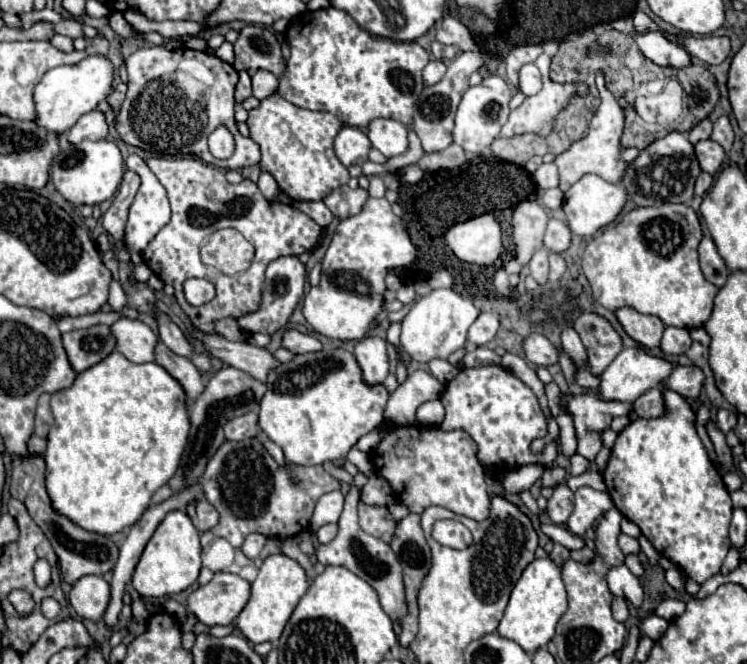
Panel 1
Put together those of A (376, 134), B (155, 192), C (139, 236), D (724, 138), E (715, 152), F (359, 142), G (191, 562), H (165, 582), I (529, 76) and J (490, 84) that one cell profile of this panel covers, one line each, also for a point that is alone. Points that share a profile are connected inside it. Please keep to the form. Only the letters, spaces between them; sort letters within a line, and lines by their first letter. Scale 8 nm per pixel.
A
B C
D
E
F
G H
I
J

